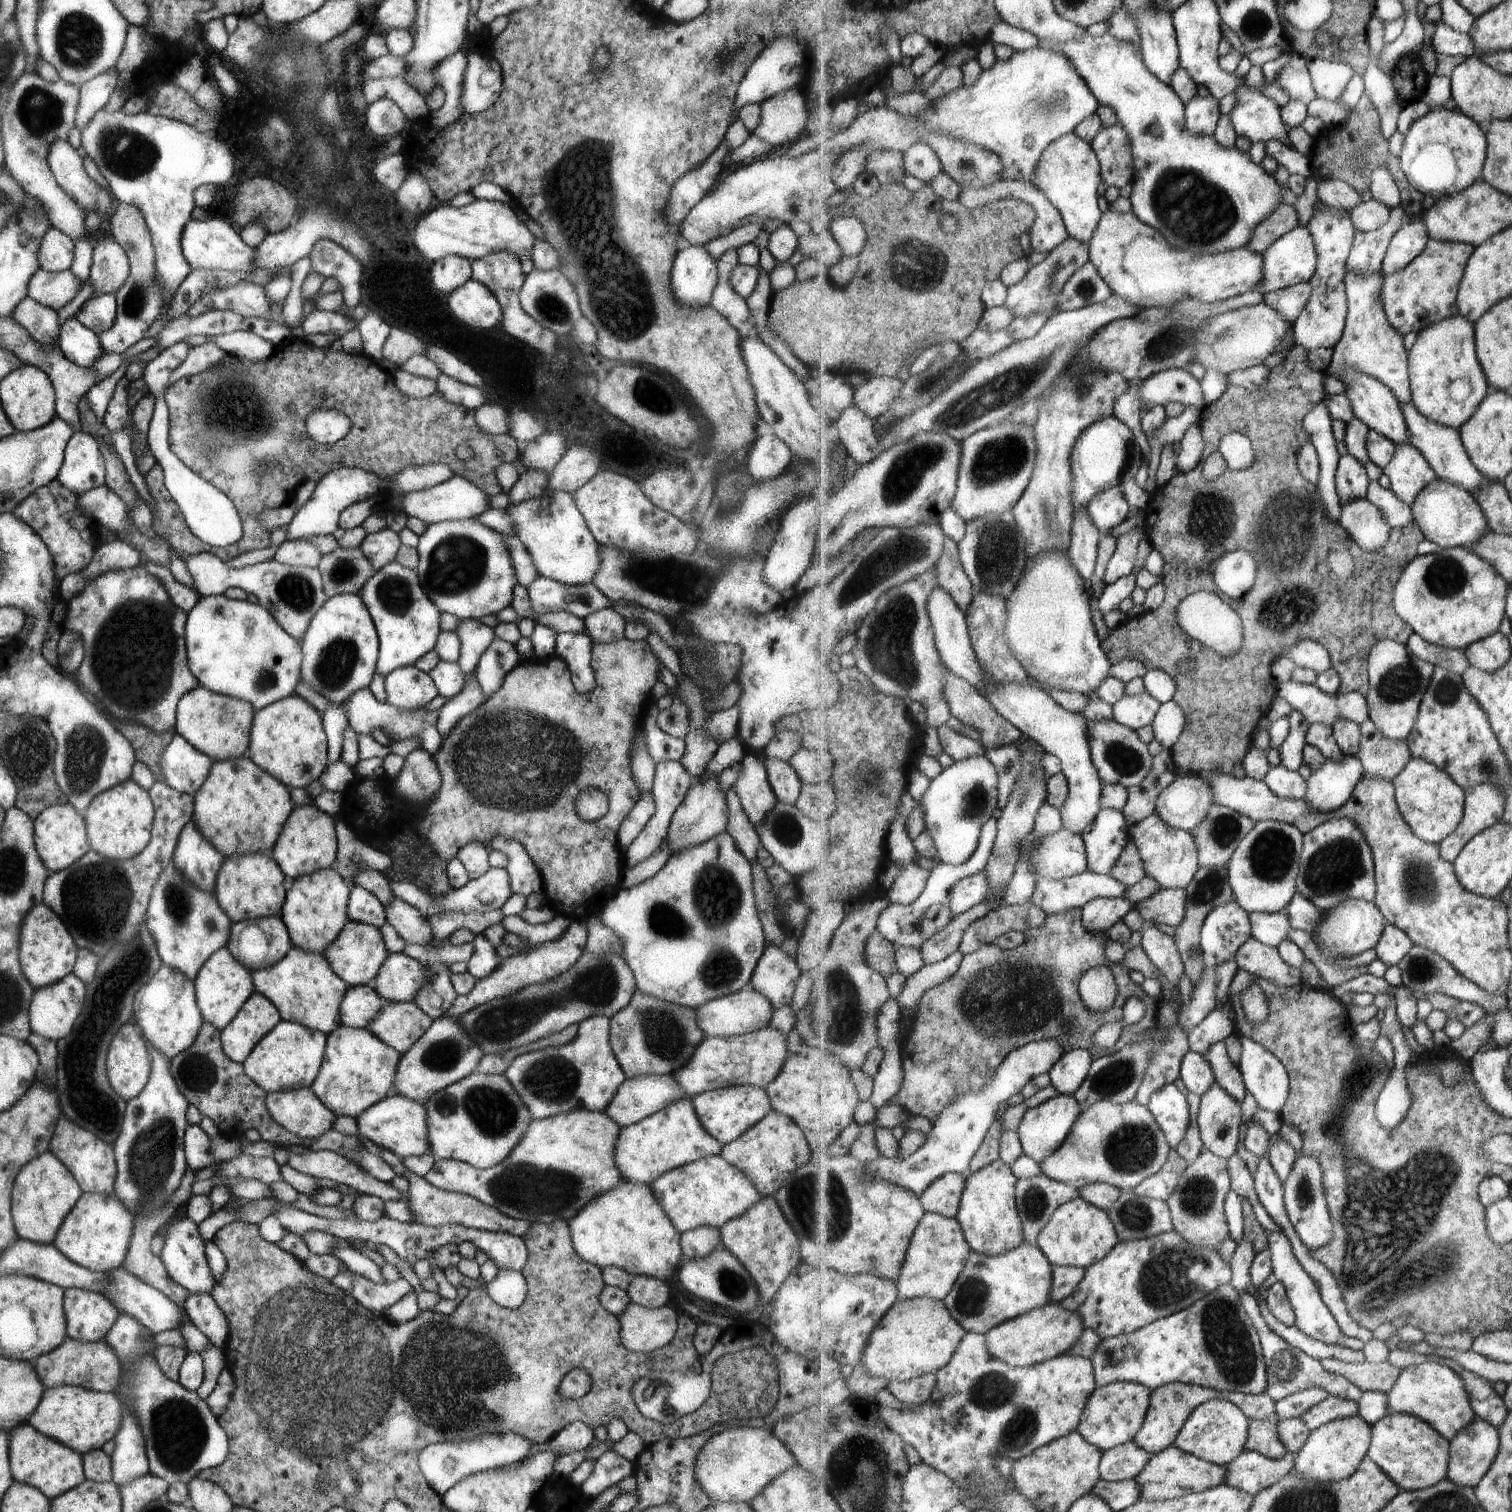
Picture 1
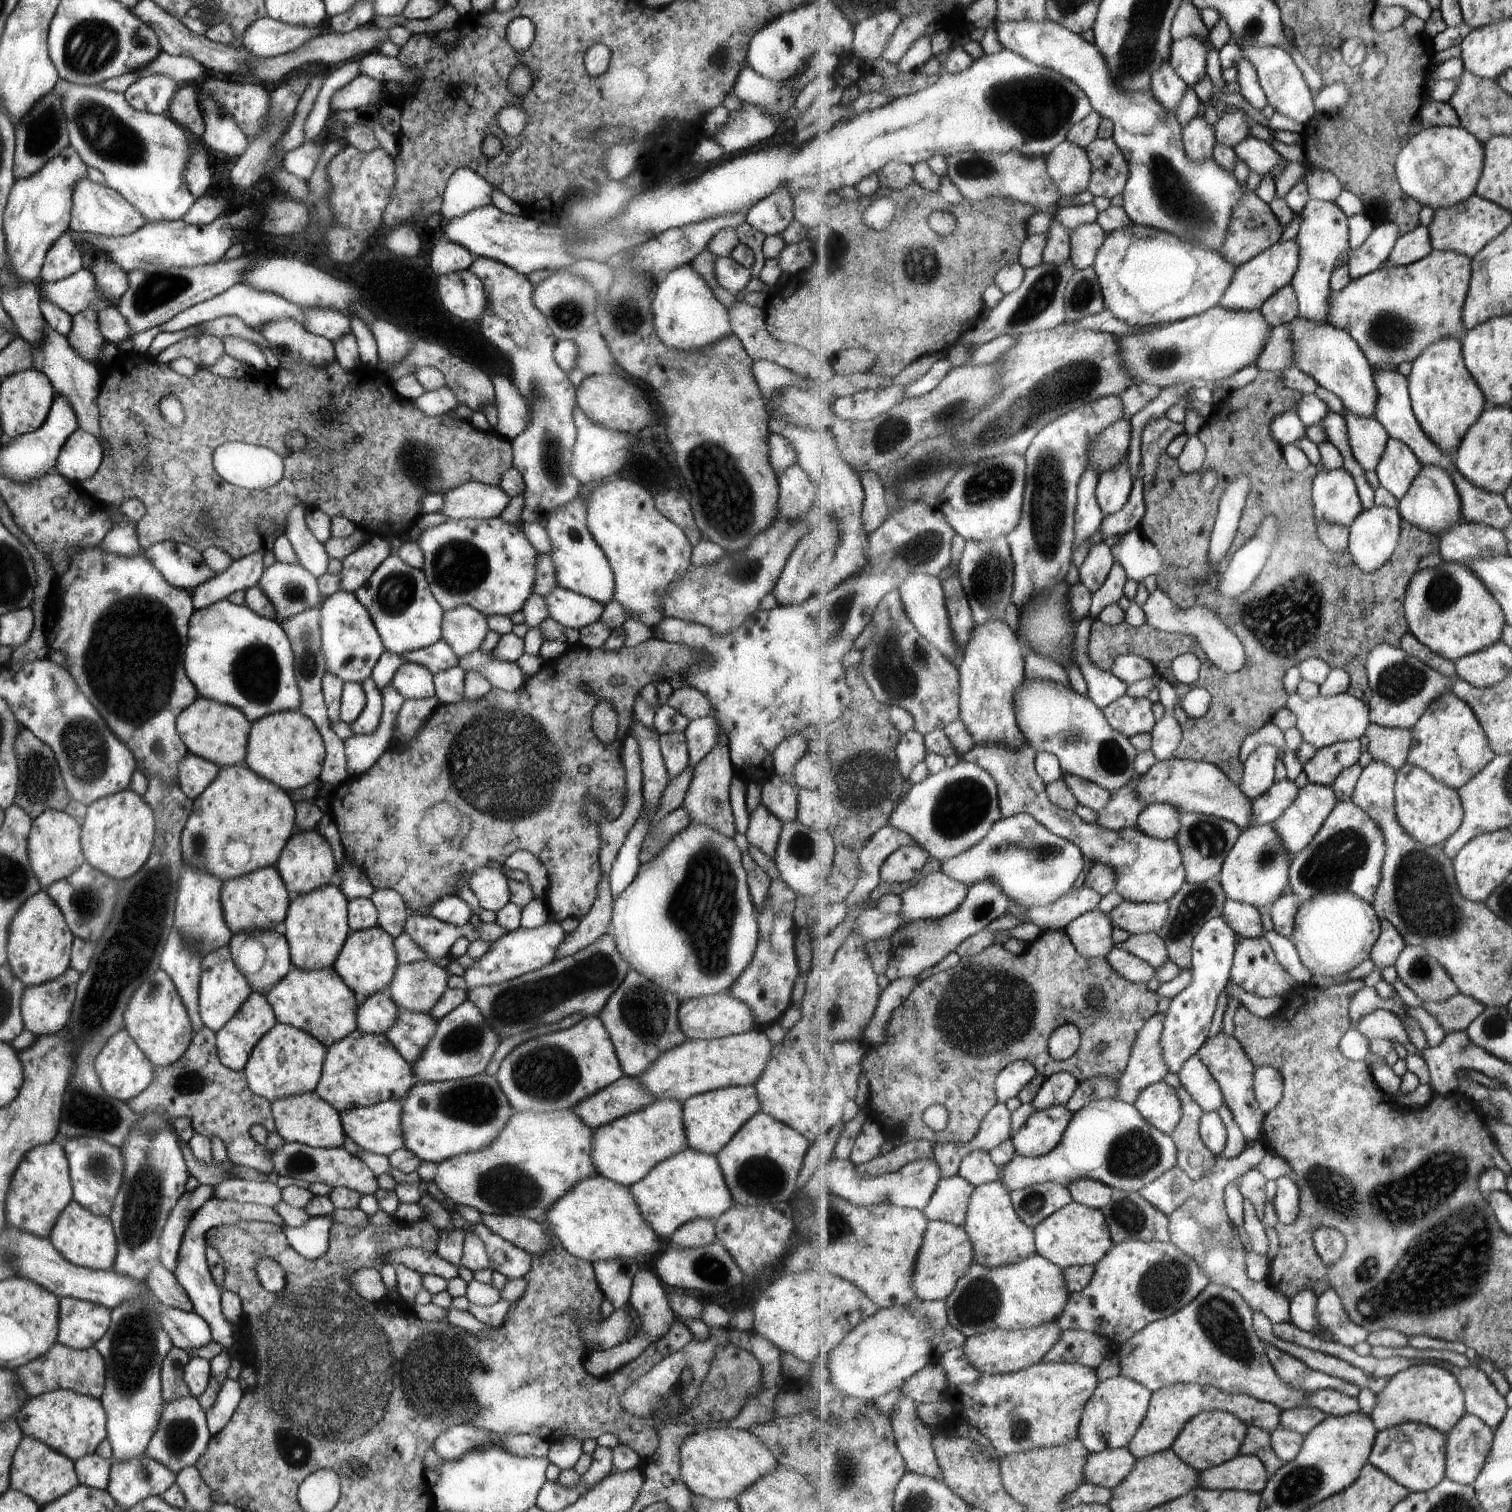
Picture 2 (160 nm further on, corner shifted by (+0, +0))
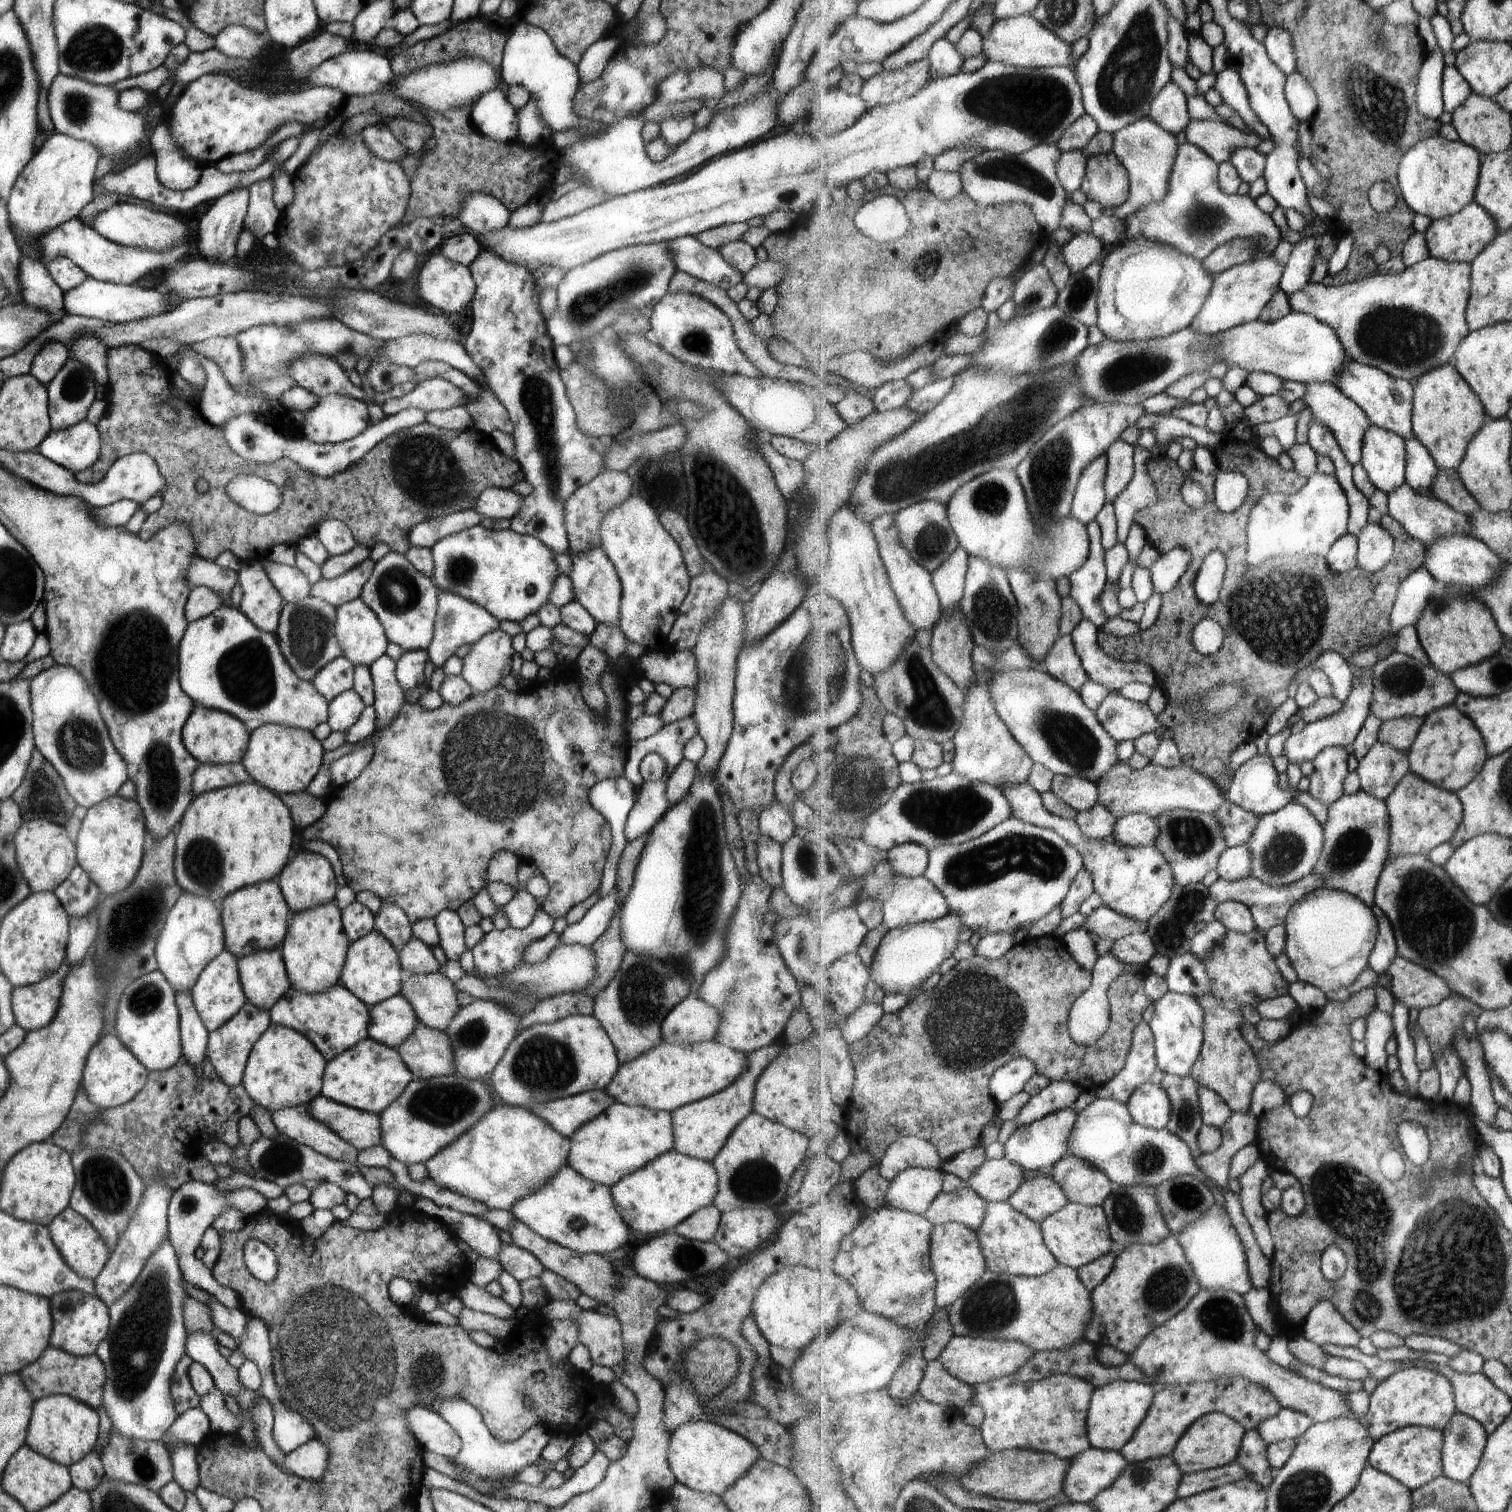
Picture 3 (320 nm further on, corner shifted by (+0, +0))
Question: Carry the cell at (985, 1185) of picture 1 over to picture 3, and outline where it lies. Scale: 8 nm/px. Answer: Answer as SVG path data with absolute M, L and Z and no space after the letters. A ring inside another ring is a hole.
M988 1201L986 1217L976 1233L982 1244L988 1268L993 1272L1018 1277L1040 1277L1053 1271L1059 1264L1044 1240L1042 1226L1013 1208L1007 1201Z

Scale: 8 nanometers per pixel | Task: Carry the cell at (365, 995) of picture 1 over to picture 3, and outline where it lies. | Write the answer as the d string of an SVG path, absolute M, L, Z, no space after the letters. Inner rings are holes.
M403 995L378 1002L369 1010L368 1037L395 1050L419 1024L414 1008Z

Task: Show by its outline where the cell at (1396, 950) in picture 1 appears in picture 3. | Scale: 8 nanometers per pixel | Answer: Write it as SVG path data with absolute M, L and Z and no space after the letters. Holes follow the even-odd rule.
M1377 904L1372 906L1379 923L1379 932L1374 951L1370 956L1370 967L1380 975L1385 974L1398 957L1398 940L1389 917Z

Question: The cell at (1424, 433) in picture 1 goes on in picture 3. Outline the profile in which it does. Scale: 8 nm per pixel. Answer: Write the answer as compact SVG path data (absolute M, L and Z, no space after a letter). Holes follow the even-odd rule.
M1346 358L1344 371L1338 374L1334 383L1339 390L1358 404L1367 413L1373 425L1396 432L1405 440L1414 436L1412 420L1414 416L1414 386L1405 379L1398 379L1381 369Z

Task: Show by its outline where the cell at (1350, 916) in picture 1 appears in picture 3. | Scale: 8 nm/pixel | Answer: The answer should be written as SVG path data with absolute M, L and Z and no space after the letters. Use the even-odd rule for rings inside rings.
M1323 887L1304 896L1286 918L1286 953L1298 977L1324 993L1350 987L1370 966L1379 923L1372 907L1350 892Z

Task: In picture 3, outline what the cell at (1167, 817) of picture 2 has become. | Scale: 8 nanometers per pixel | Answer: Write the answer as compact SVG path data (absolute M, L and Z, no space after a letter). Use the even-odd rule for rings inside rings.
M1145 813L1120 818L1115 823L1111 839L1122 847L1150 847L1160 833L1154 818Z

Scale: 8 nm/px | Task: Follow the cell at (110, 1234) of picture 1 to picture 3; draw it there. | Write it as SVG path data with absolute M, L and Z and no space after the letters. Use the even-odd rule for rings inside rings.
M67 1206L51 1219L47 1228L55 1248L73 1272L86 1279L94 1279L99 1274L111 1251L87 1219Z

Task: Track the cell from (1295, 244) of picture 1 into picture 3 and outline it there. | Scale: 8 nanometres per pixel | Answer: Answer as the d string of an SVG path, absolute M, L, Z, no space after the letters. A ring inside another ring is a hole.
M1270 257L1241 263L1221 274L1214 276L1214 285L1210 295L1195 320L1191 329L1206 335L1219 335L1233 327L1256 321L1262 315L1270 300L1281 290L1280 282L1284 266L1277 259Z

